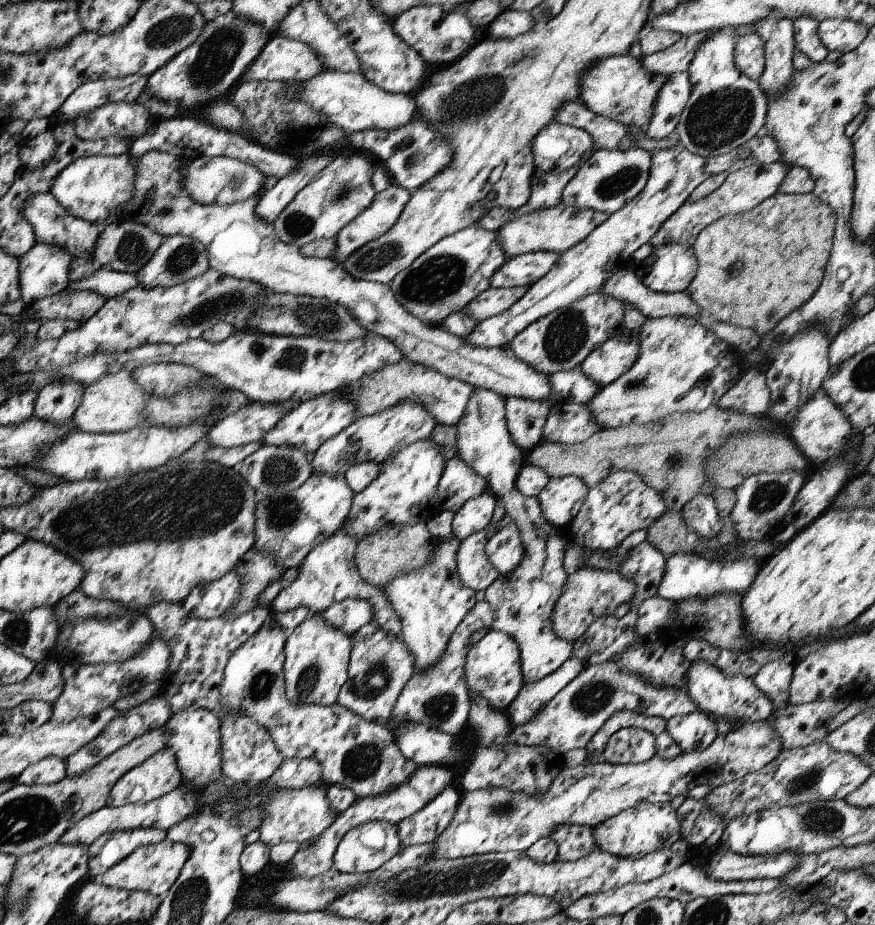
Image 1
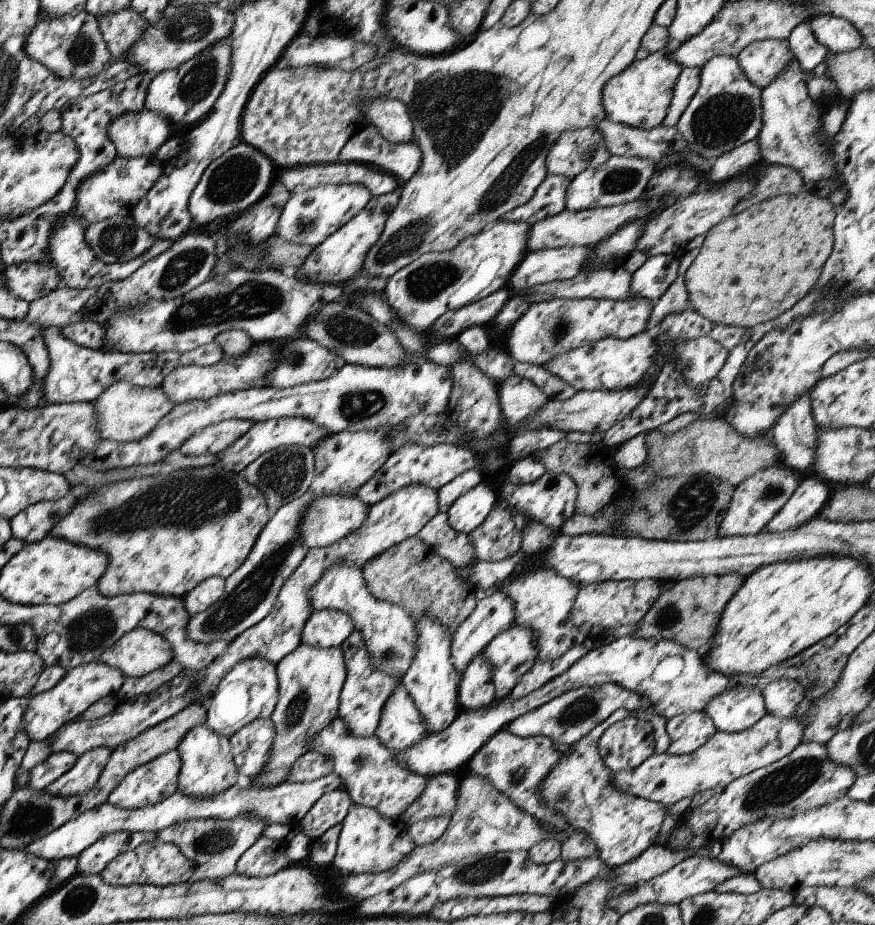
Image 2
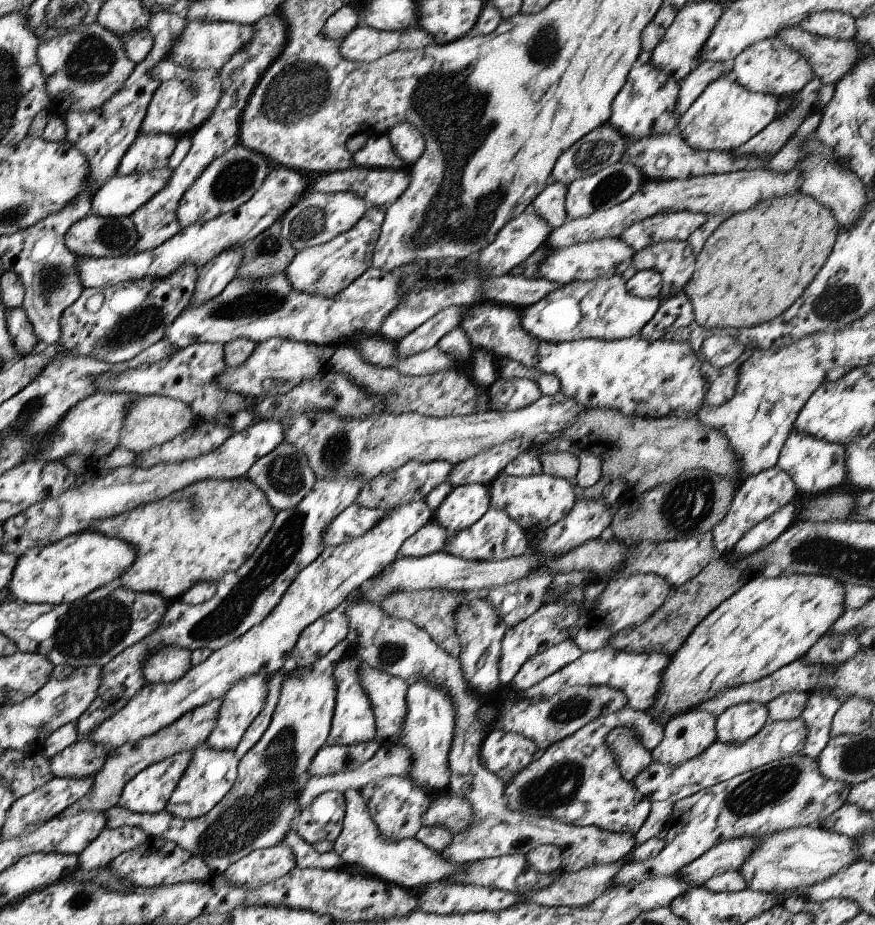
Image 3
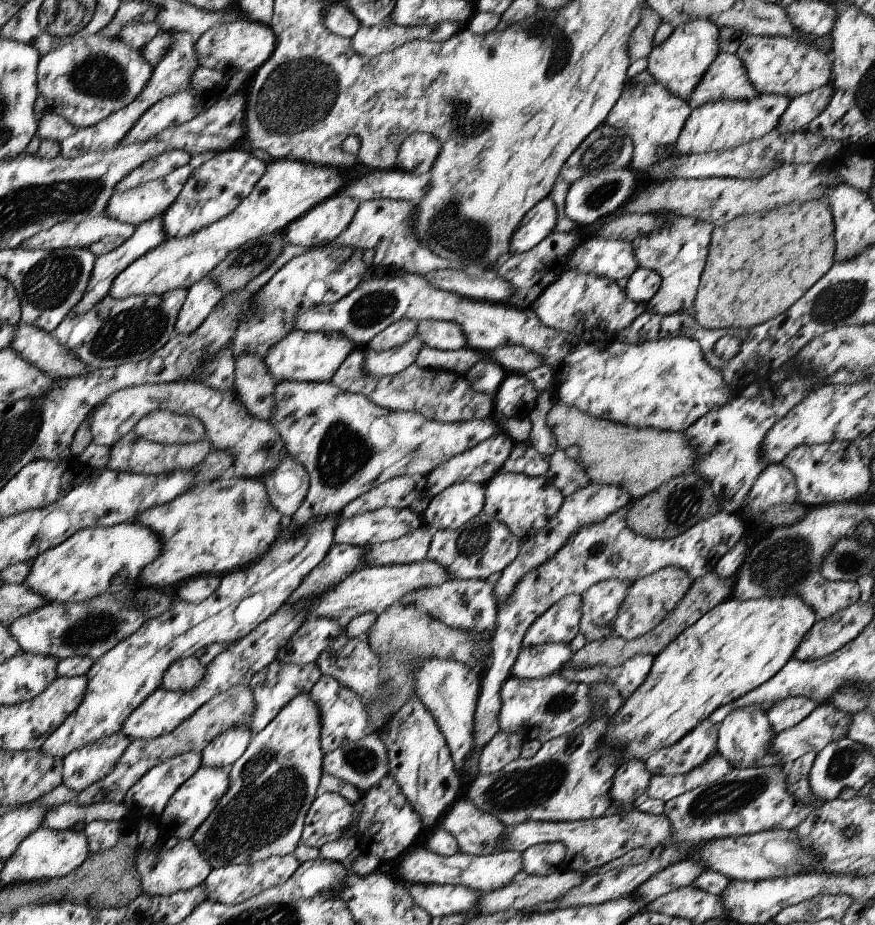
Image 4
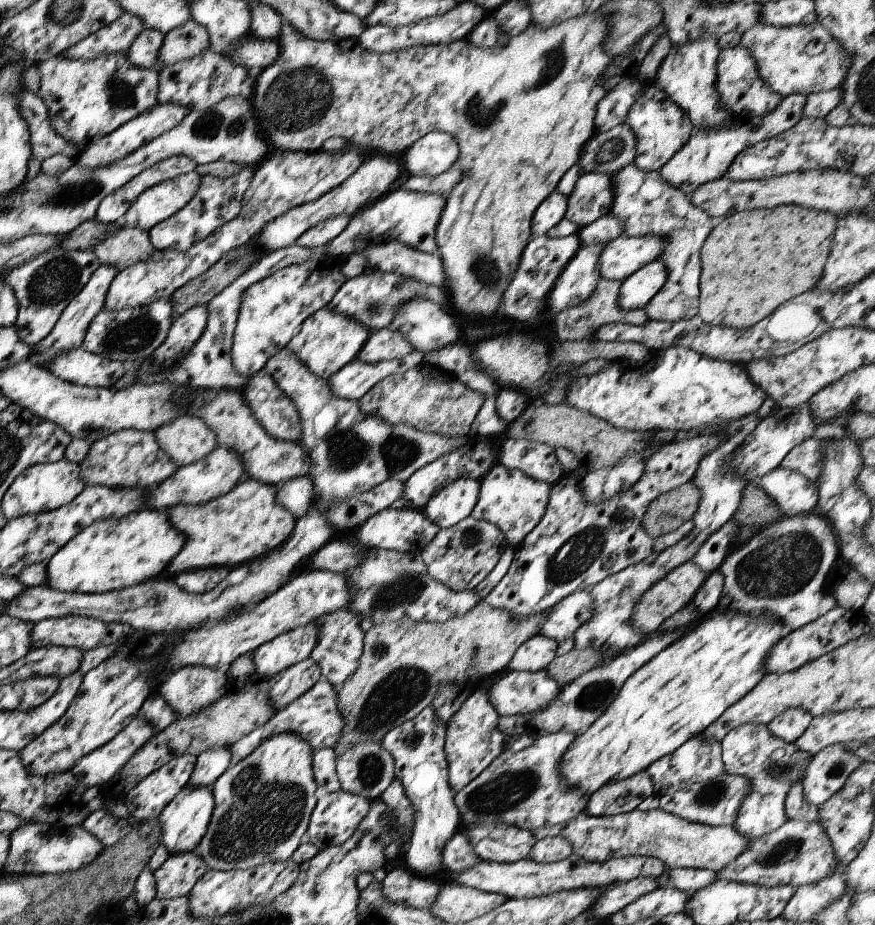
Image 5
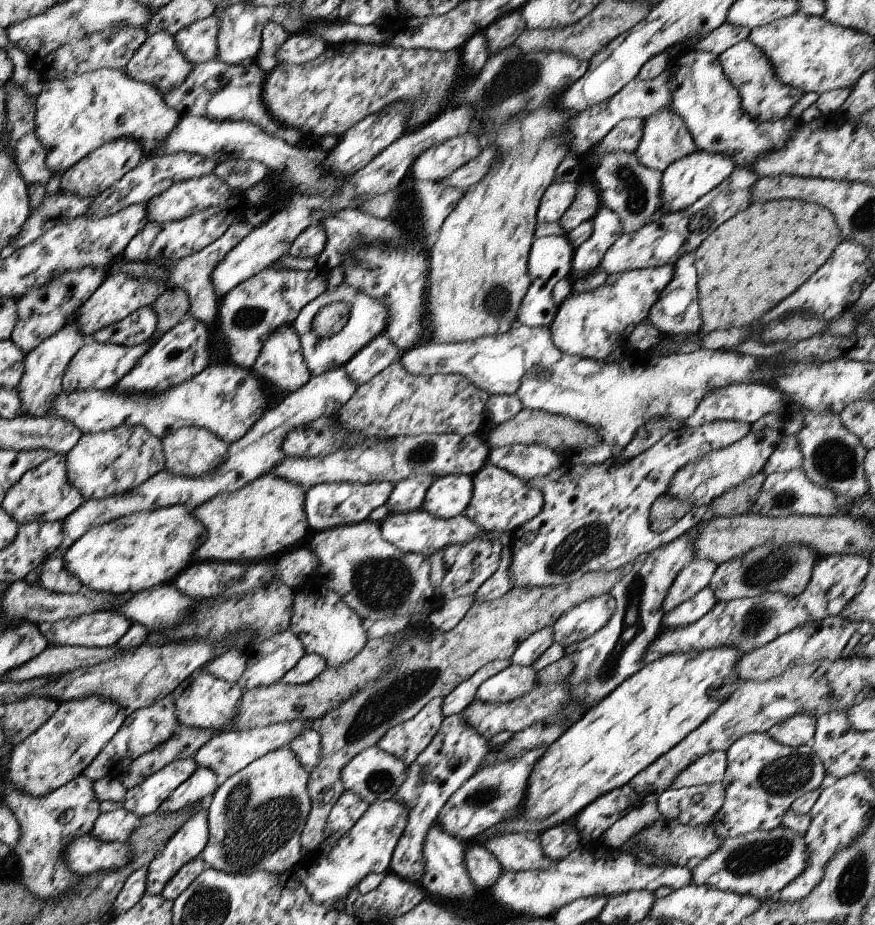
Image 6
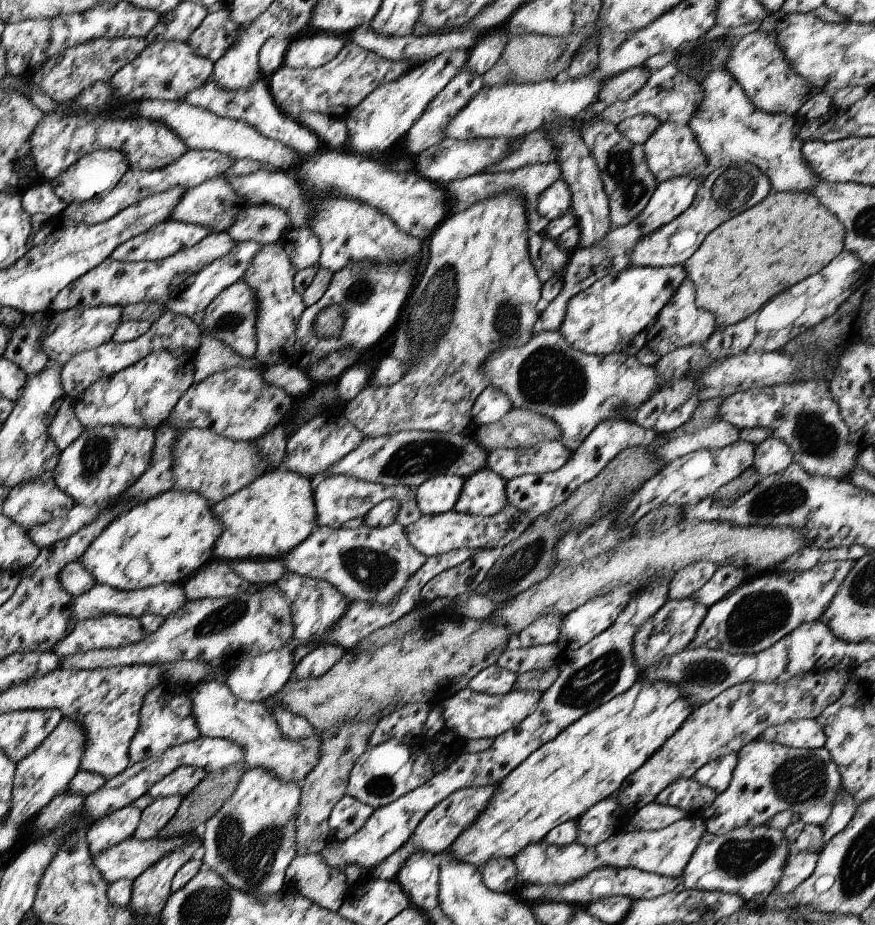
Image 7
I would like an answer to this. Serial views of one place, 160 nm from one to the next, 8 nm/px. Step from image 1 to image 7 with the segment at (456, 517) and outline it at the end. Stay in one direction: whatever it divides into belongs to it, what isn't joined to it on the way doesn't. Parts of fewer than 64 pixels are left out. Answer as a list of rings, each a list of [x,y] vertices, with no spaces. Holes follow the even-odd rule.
[[[437,475],[423,481],[415,489],[415,500],[421,515],[436,515],[450,511],[463,486],[460,476]]]

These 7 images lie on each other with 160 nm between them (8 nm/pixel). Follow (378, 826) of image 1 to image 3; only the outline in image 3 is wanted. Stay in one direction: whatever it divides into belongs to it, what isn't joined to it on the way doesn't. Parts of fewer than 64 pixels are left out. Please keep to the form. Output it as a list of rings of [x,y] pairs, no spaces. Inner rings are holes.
[[[348,788],[341,794],[345,799],[344,819],[340,833],[330,844],[330,848],[344,860],[345,865],[361,866],[365,875],[380,878],[387,884],[399,885],[412,891],[417,891],[418,887],[444,882],[464,870],[464,864],[467,863],[456,863],[443,858],[438,852],[421,844],[415,837],[397,842],[385,841],[371,820],[360,791]]]

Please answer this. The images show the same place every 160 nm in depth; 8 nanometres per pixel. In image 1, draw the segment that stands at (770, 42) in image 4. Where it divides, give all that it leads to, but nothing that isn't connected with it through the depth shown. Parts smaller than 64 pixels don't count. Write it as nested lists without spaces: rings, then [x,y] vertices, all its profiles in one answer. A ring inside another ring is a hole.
[[[749,33],[736,40],[733,60],[747,78],[758,80],[764,69],[764,42],[757,33]]]

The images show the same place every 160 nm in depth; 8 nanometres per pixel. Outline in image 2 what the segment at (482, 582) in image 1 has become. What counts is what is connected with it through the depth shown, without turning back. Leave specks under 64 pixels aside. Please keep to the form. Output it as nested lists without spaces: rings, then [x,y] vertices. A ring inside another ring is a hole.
[[[435,513],[416,536],[442,559],[448,560],[454,569],[470,567],[477,561],[469,546],[468,536],[447,524],[446,513]]]

